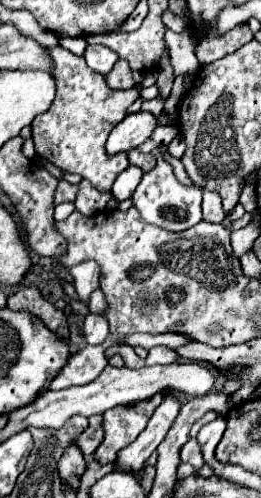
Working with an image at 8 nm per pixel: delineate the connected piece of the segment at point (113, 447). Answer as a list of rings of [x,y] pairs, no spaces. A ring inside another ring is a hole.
[[[155,394],[151,400],[137,402],[131,406],[115,406],[107,410],[103,416],[103,428],[105,428],[105,440],[95,450],[95,458],[99,462],[115,462],[119,450],[129,446],[141,430],[145,430],[149,418],[153,416],[155,408],[163,402],[163,394]]]

